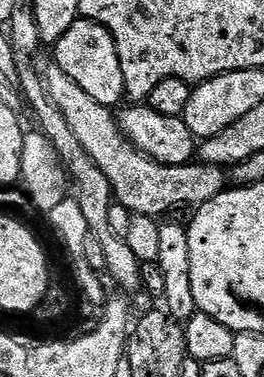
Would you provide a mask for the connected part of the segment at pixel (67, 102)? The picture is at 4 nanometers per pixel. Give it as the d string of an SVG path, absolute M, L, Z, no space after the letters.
M49 62L43 68L43 79L49 89L49 97L55 106L59 106L63 118L67 118L67 126L75 130L75 138L79 138L83 150L87 150L91 162L95 162L95 166L107 174L107 182L111 182L116 203L126 207L133 216L161 218L164 212L172 208L181 208L184 204L200 206L226 191L227 172L224 168L200 162L161 164L140 152L121 133L114 109L104 108L95 102L95 98L91 98L91 94L85 94L75 82L71 82L71 78L67 78L67 74L63 74L57 63Z

